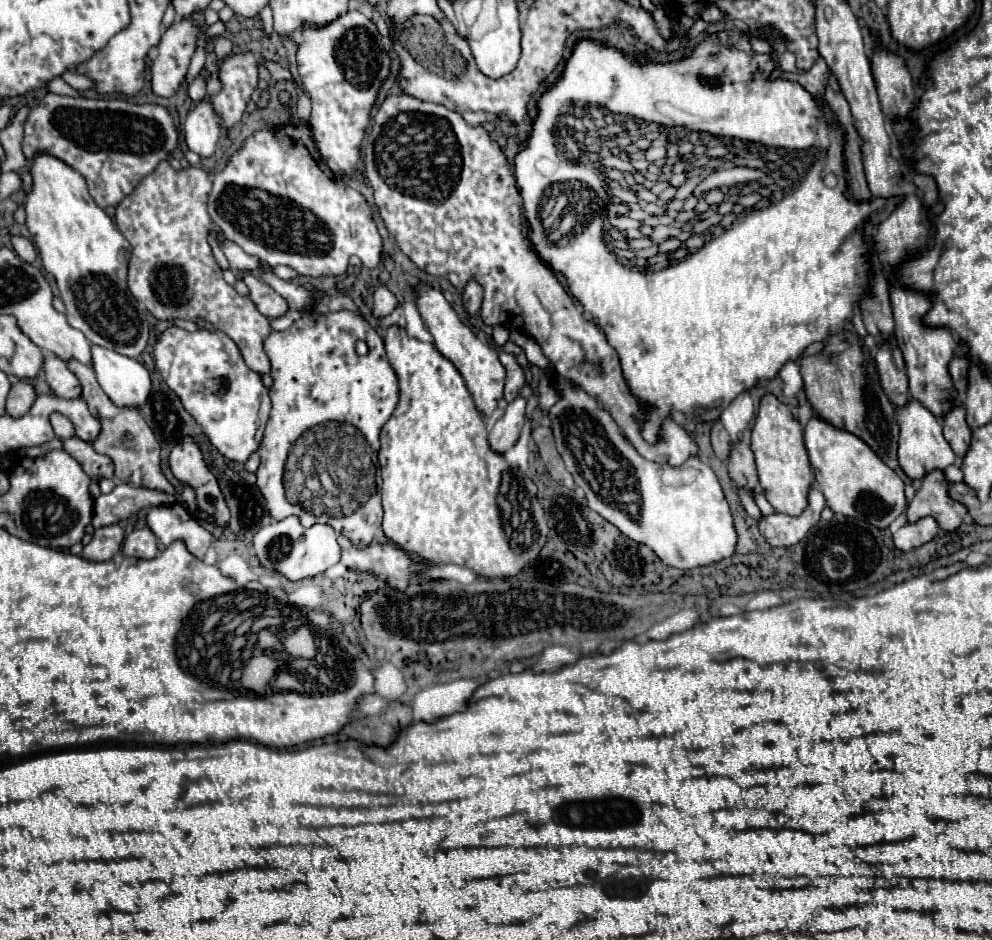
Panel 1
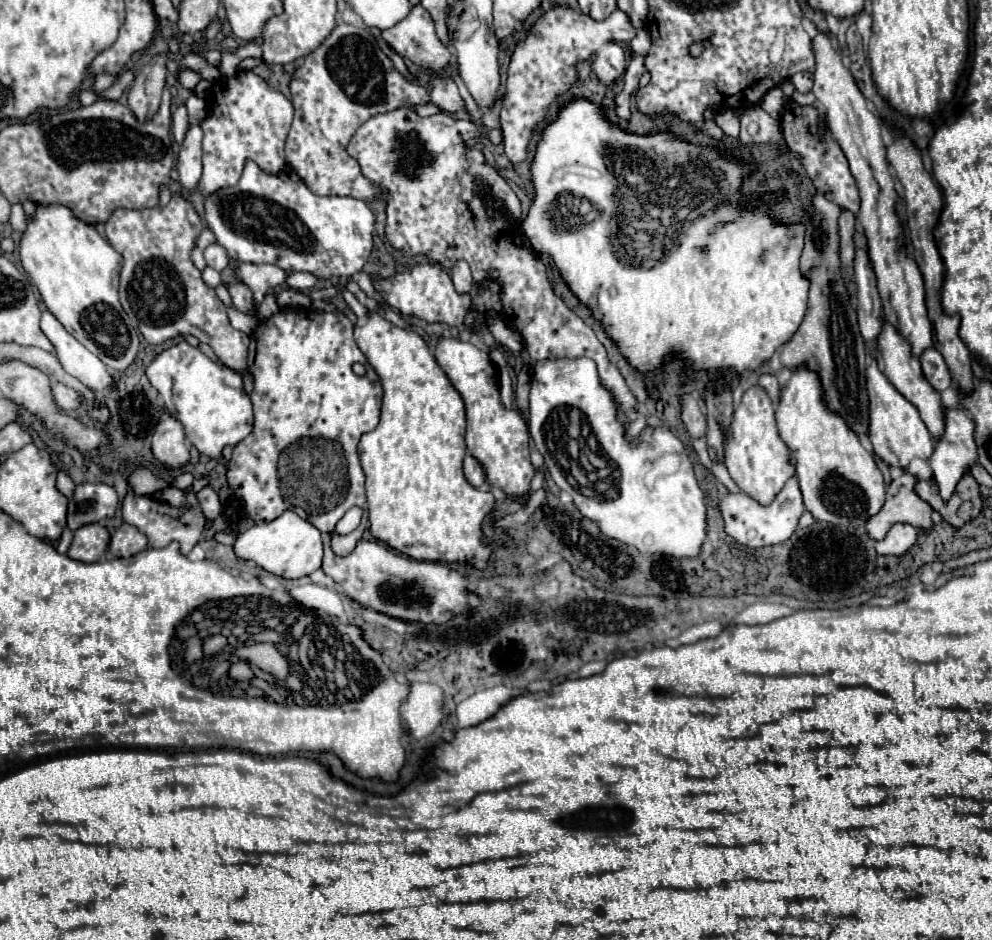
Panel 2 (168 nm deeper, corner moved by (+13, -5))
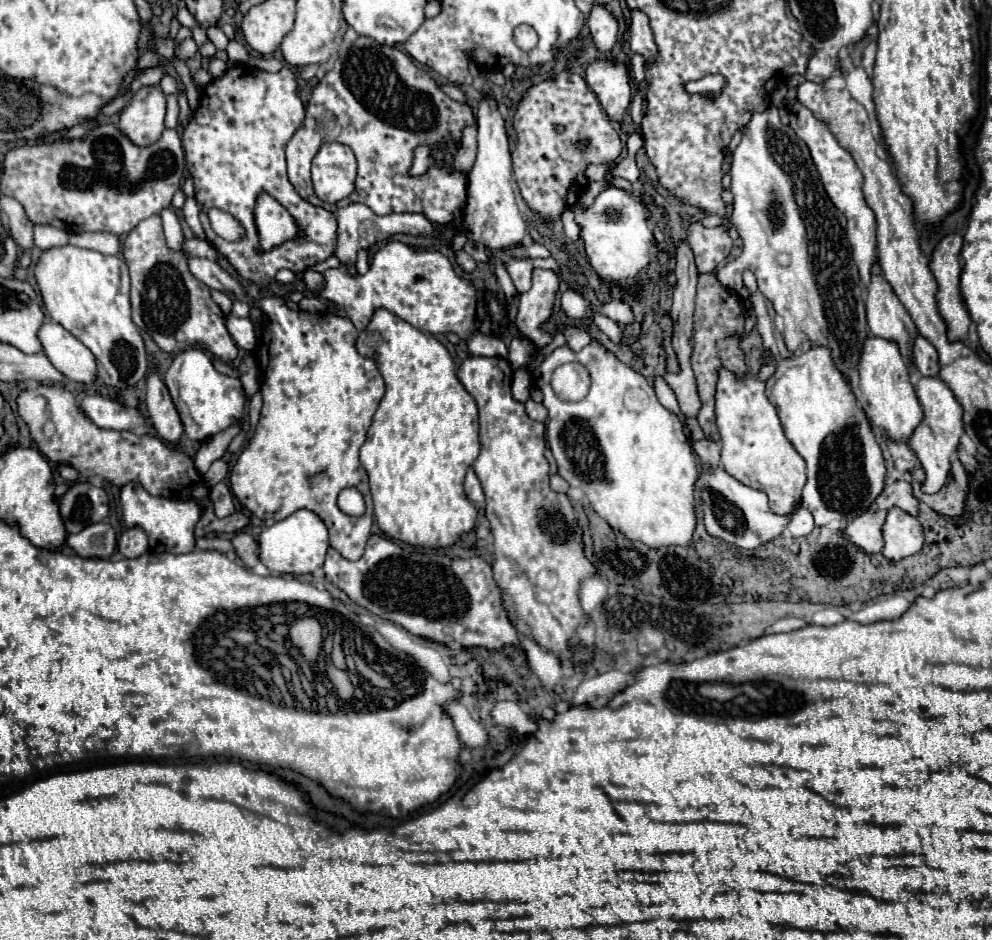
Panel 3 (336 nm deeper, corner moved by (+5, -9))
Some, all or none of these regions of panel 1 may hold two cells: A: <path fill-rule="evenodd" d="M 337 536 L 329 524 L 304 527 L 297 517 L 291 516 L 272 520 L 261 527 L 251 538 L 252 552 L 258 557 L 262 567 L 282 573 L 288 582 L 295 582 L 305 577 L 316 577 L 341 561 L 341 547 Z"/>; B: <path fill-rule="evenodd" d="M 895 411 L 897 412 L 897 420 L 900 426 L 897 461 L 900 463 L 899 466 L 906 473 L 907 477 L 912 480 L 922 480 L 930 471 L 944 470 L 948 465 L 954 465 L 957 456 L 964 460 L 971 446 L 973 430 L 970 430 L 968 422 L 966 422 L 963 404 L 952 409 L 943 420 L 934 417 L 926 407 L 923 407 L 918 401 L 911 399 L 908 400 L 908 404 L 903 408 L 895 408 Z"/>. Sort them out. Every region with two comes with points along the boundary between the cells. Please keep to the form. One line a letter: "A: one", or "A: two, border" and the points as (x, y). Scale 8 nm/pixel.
A: one
B: two, border (941, 420), (943, 437), (957, 455)

